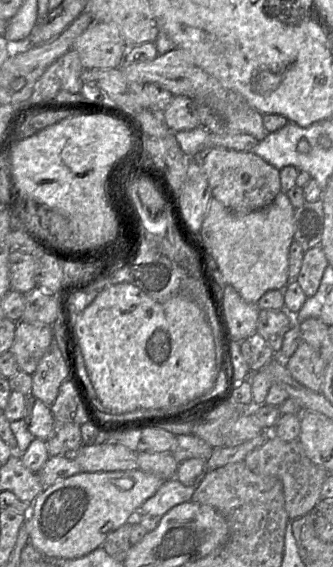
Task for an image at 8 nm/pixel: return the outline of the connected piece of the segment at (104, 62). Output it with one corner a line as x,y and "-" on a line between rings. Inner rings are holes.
92,22
74,41
74,49
84,69
112,69
121,66
126,44
115,26

